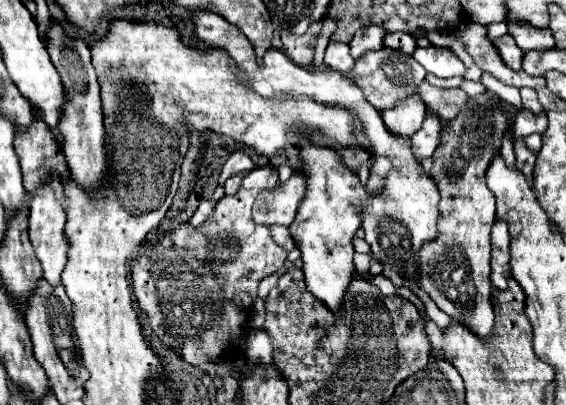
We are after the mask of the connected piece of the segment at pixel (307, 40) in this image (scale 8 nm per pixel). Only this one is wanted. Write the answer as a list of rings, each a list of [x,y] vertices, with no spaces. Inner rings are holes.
[[[282,31],[282,43],[284,43],[286,55],[288,55],[294,63],[298,63],[298,65],[302,65],[302,67],[312,65],[312,61],[314,61],[316,37],[318,37],[318,35],[312,35],[312,33],[294,35],[294,33],[290,33],[290,31]]]

